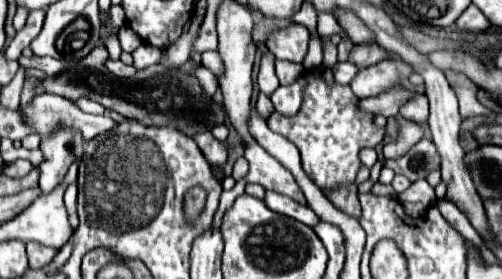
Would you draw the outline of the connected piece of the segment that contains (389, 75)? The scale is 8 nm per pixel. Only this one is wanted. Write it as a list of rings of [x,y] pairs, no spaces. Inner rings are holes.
[[[401,59],[375,63],[375,67],[361,69],[359,75],[355,75],[355,79],[351,81],[351,89],[353,89],[355,97],[359,97],[359,99],[375,97],[381,91],[385,91],[393,85],[399,85],[399,79],[409,77],[411,73],[413,73],[411,65],[403,63]]]

